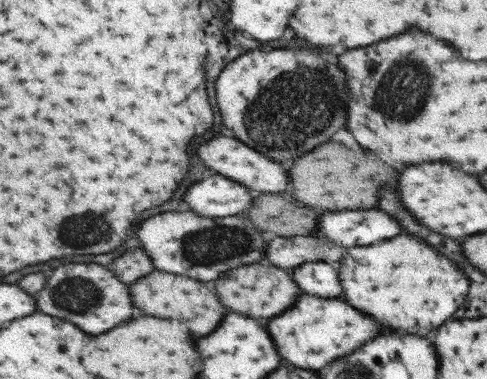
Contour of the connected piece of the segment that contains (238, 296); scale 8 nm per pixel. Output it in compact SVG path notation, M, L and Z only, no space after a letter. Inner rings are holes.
M251 263L231 269L219 276L213 282L215 291L219 293L219 299L223 305L227 305L231 311L245 313L249 317L275 317L291 309L291 303L297 301L302 294L299 284L291 279L291 269L275 267L275 264L268 265ZM275 289L277 289L277 307L275 307Z

